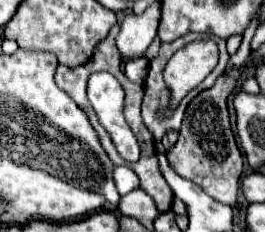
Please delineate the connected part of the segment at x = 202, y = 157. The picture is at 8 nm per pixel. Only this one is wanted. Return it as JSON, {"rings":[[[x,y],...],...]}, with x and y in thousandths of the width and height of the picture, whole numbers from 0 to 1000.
{"rings":[[[909,315],[834,323],[796,384],[758,392],[706,461],[691,539],[675,565],[668,616],[630,642],[638,711],[668,754],[691,772],[713,772],[766,806],[766,823],[804,849],[811,866],[834,866],[864,892],[894,875],[894,823],[902,823],[902,754],[917,737],[917,685],[894,642],[872,539],[864,539],[864,478],[857,478],[857,418],[887,384],[887,358]]]}

